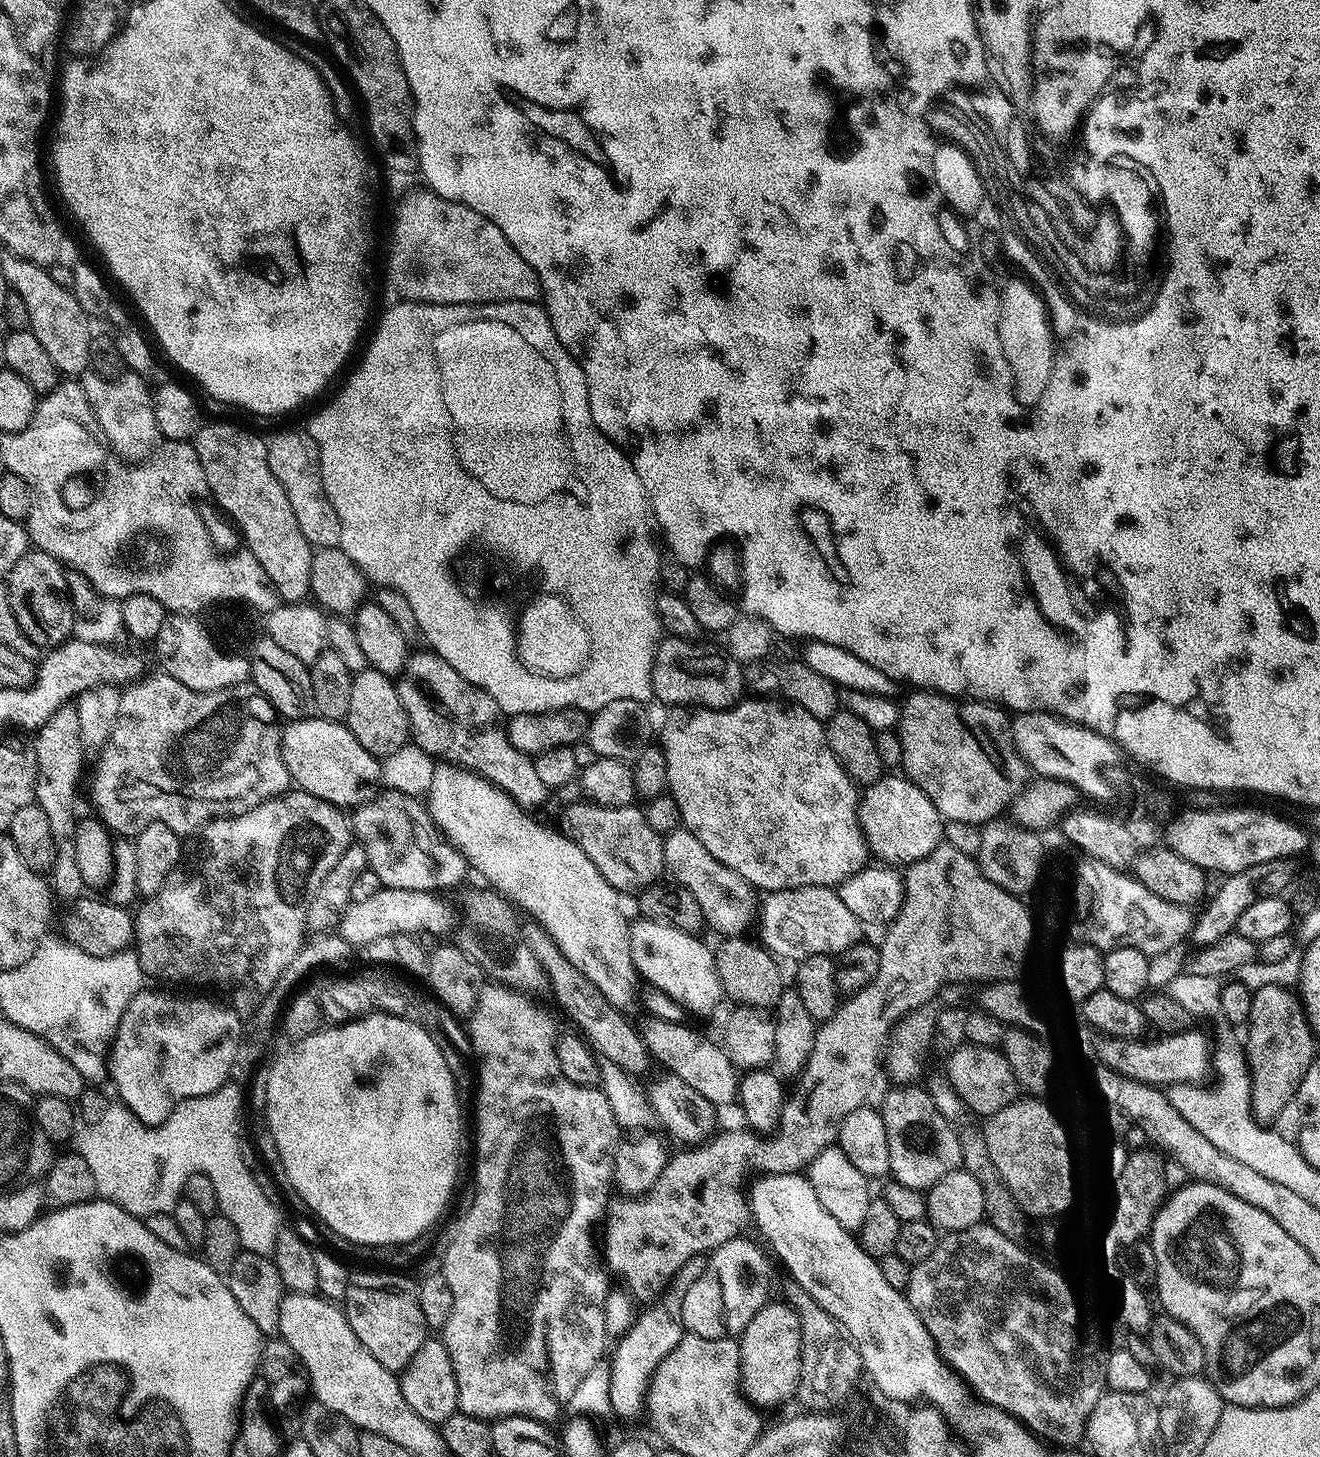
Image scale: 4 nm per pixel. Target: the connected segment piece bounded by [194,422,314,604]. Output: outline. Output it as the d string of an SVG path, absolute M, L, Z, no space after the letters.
M201 423L195 429L196 453L202 466L202 474L206 474L207 495L216 499L216 504L236 523L240 536L244 539L243 547L254 558L258 558L258 566L266 572L266 578L275 589L277 597L286 604L301 603L309 595L310 562L314 551L312 544L306 542L302 529L298 526L298 518L294 518L294 510L290 510L290 502L286 499L286 490L274 478L274 470L270 470L268 461L268 445L265 437L243 428L240 424L207 424Z

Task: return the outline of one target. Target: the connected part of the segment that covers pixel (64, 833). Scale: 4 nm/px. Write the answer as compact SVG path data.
M75 707L59 708L41 726L35 729L36 744L36 799L35 804L46 814L46 826L52 839L52 866L47 869L48 887L55 899L75 902L85 895L86 885L82 870L78 870L78 858L74 854L76 837L76 787L80 784L80 766L83 764L85 746L78 734L78 714Z

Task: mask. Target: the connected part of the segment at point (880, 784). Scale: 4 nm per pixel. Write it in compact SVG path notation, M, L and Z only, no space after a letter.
M885 774L880 777L878 782L867 785L860 798L859 813L860 829L864 831L864 841L868 844L868 851L875 859L876 856L880 859L877 861L883 862L885 865L907 866L913 864L918 858L926 858L926 854L930 854L930 850L934 850L942 842L945 821L940 812L934 806L934 802L930 802L930 798L926 798L926 794L922 794L922 790L918 790L916 783L903 774Z

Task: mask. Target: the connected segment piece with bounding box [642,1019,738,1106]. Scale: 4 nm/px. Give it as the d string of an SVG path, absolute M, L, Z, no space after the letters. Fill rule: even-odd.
M649 1019L648 1029L643 1029L642 1039L647 1055L652 1056L665 1072L673 1072L686 1086L698 1090L702 1098L706 1098L713 1106L720 1104L735 1105L738 1100L738 1072L728 1060L728 1053L719 1043L716 1044L708 1036L688 1028L685 1023L674 1024L661 1020Z

